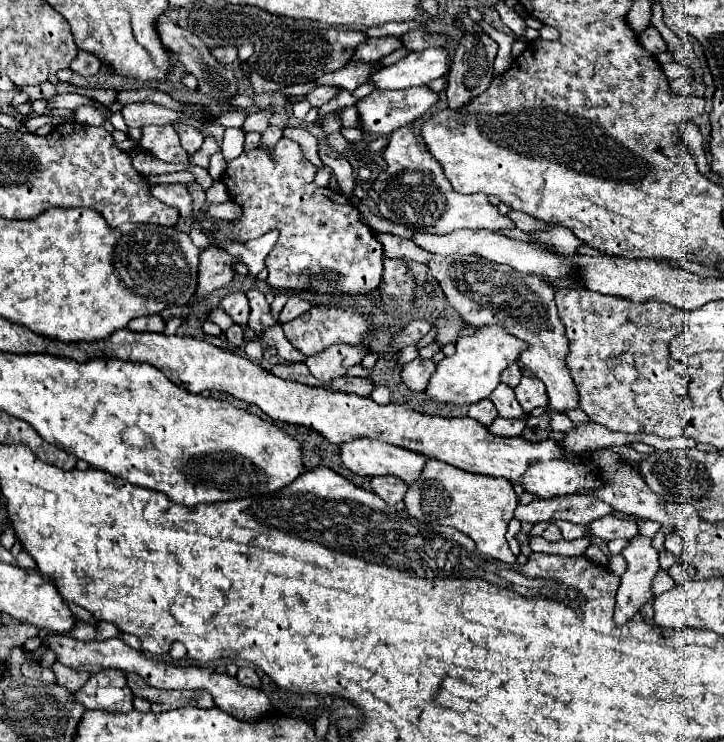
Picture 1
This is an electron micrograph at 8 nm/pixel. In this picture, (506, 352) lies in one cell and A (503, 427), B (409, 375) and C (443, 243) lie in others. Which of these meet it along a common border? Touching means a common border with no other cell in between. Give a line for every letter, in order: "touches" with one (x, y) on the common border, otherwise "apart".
A: apart
B: touches (430, 377)
C: apart

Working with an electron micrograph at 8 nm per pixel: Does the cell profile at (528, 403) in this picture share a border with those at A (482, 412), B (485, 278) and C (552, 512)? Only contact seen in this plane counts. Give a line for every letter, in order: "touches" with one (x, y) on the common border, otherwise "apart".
A: apart
B: touches (545, 389)
C: apart

